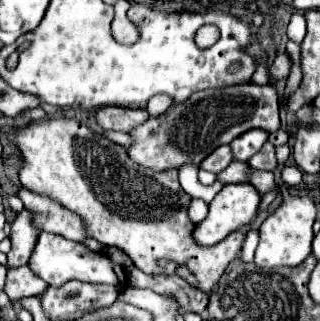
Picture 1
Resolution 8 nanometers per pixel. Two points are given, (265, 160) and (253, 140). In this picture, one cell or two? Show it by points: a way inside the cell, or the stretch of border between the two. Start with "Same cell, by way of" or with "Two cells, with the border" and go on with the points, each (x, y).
Two cells, with the border (248, 162), (255, 154), (258, 154), (261, 151), (263, 144), (265, 144), (265, 142), (268, 141)

